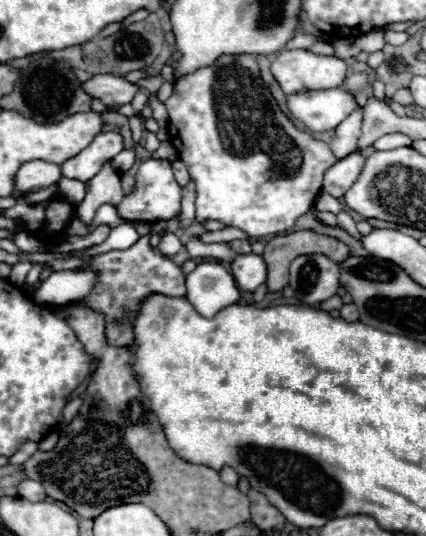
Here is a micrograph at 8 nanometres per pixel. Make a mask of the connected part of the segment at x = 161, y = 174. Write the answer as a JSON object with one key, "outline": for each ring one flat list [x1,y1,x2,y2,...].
{"outline":[[148,159,138,169,134,193,126,195,120,201,118,213,128,221,132,221,132,219,134,221,164,221,164,219,172,219,180,213,180,199,182,199,182,187,174,179,170,161]]}

